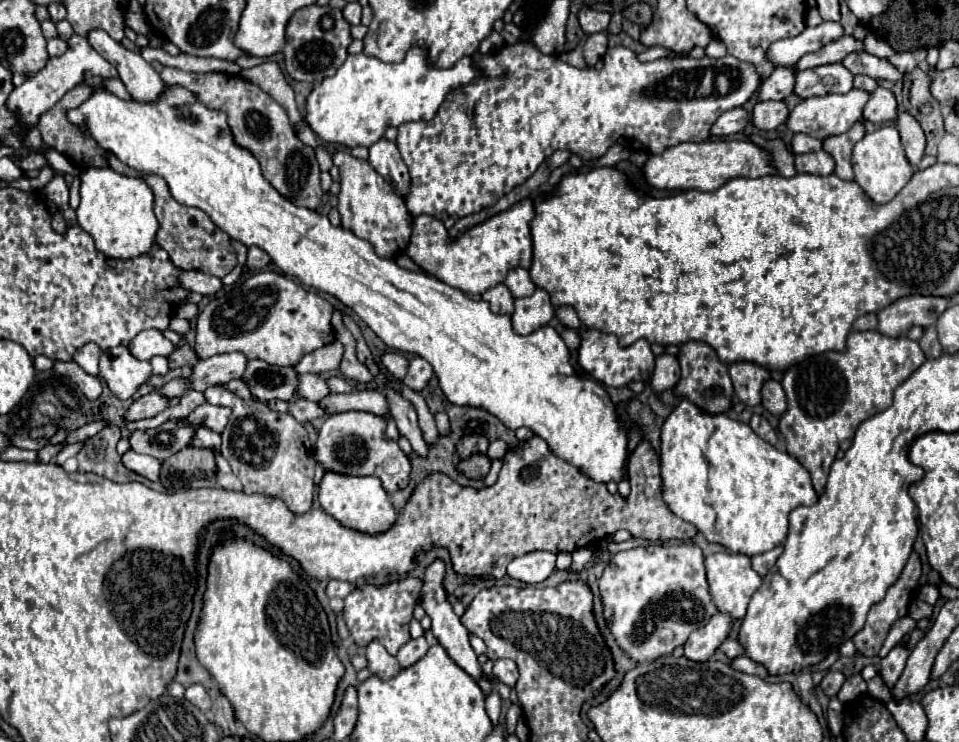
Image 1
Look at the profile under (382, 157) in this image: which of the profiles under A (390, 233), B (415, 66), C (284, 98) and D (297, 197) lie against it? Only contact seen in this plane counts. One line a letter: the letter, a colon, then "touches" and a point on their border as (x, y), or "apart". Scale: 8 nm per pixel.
A: touches (385, 178)
B: touches (376, 141)
C: apart
D: apart

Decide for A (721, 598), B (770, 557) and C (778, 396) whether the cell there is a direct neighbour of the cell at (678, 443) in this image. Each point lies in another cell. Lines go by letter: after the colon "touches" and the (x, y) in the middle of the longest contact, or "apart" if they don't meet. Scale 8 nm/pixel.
A: touches (738, 553)
B: touches (767, 550)
C: apart

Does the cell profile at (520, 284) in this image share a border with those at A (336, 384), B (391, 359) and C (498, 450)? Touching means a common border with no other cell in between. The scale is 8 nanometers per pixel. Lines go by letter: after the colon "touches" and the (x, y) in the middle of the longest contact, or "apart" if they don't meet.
A: apart
B: apart
C: apart

